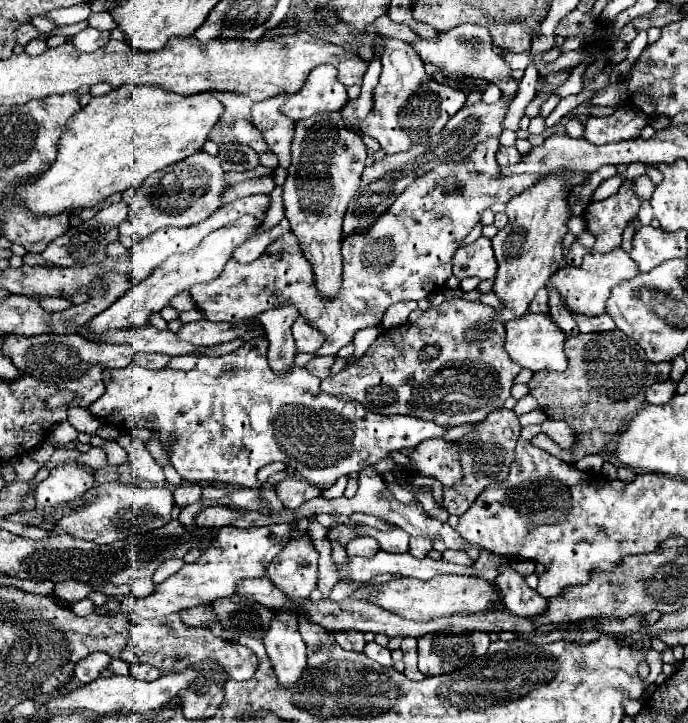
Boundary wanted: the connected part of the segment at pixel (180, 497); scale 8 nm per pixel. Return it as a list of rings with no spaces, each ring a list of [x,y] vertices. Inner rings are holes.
[[[192,484],[192,486],[178,486],[176,490],[174,490],[174,502],[178,504],[178,506],[190,506],[190,504],[194,504],[196,500],[200,500],[202,498],[202,486],[198,486],[198,484]]]

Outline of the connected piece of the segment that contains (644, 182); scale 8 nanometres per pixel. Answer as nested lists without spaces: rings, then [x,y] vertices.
[[[642,174],[640,178],[634,180],[634,190],[636,190],[638,198],[650,198],[652,192],[654,192],[654,188],[656,188],[656,184],[646,174]]]

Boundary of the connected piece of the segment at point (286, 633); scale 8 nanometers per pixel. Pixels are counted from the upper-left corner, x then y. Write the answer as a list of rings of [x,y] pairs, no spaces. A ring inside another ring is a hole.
[[[274,610],[274,618],[262,638],[282,688],[292,688],[306,668],[306,644],[298,632],[298,618],[290,610]]]

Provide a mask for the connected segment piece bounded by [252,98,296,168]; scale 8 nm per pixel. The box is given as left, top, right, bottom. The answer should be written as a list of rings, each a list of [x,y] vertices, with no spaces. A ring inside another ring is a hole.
[[[280,98],[256,102],[252,108],[252,122],[264,134],[268,150],[278,156],[282,168],[290,166],[290,144],[294,132],[294,120],[282,114]]]

